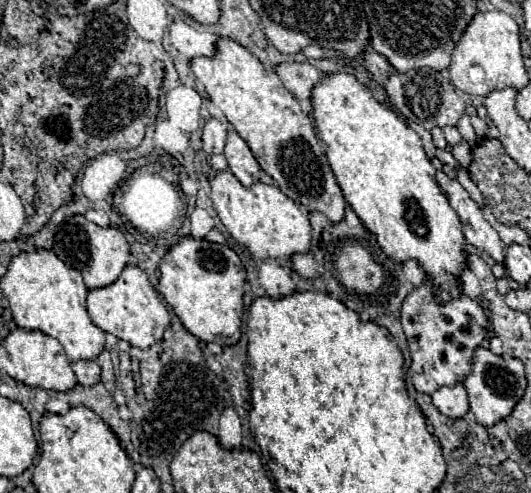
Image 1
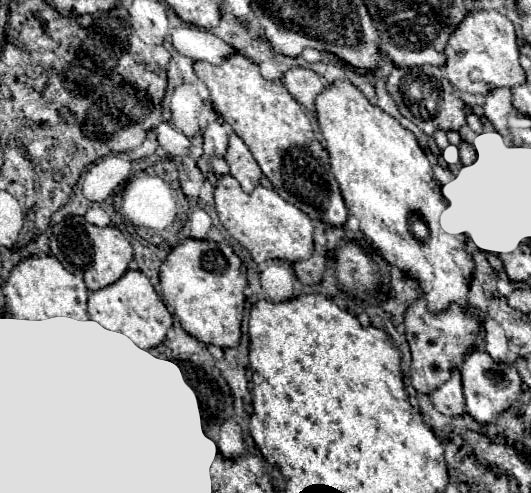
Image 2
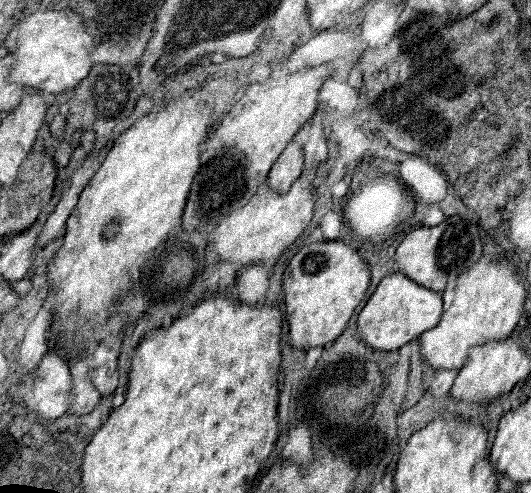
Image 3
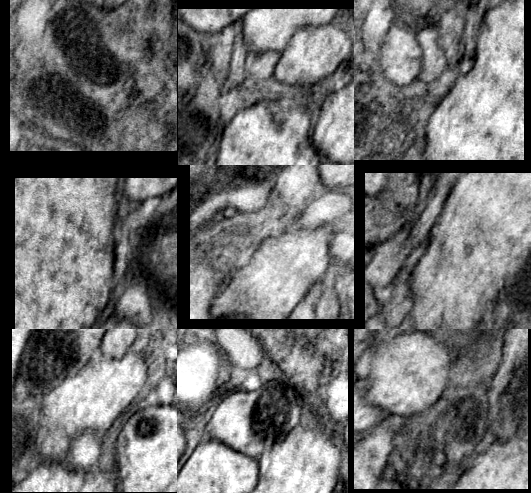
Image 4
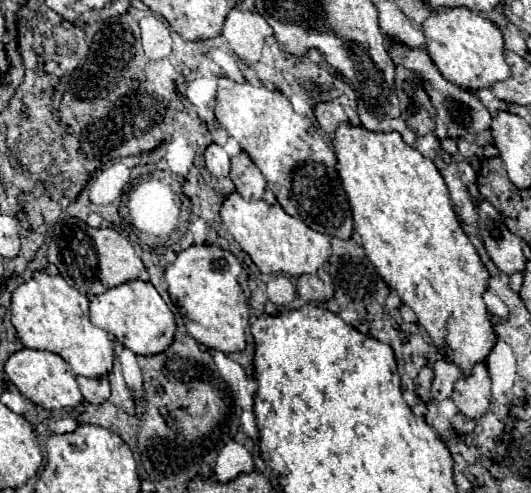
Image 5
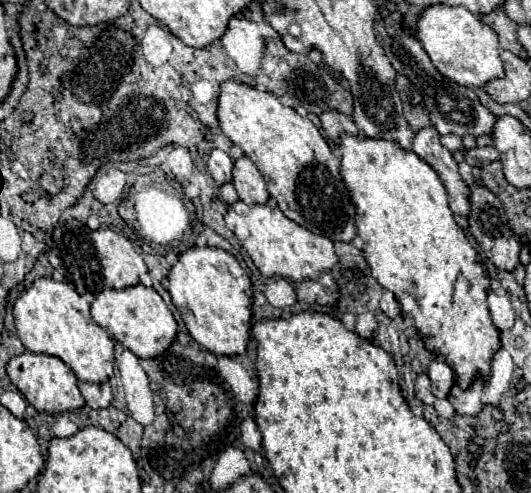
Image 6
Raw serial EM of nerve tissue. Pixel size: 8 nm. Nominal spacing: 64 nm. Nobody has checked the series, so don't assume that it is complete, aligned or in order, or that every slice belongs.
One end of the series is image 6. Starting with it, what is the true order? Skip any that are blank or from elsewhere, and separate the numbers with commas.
6, 5, 4, 3, 2, 1

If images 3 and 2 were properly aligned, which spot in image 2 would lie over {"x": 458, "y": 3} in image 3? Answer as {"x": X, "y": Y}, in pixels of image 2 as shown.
{"x": 72, "y": 3}

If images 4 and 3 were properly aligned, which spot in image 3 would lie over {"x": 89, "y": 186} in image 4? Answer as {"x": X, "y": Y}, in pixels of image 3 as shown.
{"x": 252, "y": 337}

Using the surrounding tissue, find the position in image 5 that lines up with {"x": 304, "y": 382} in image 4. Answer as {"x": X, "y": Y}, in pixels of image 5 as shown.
{"x": 43, "y": 218}

